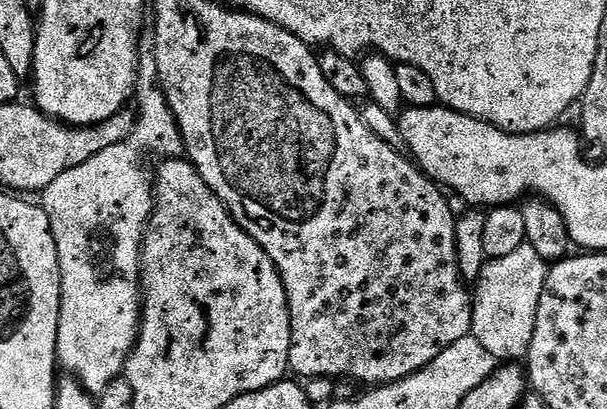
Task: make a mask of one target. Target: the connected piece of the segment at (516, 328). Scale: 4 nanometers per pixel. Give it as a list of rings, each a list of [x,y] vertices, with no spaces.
[[[528,243],[505,257],[488,259],[481,269],[481,277],[473,287],[471,334],[495,355],[496,360],[519,361],[526,356],[533,341],[537,305],[541,305],[541,289],[545,289],[548,270],[549,264]]]

